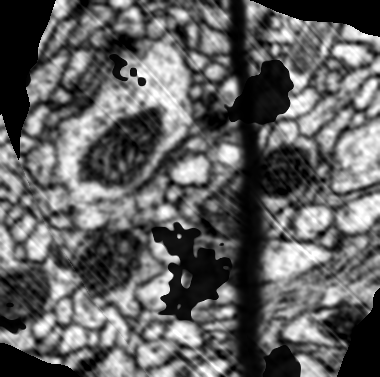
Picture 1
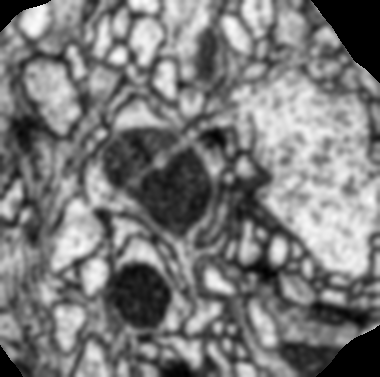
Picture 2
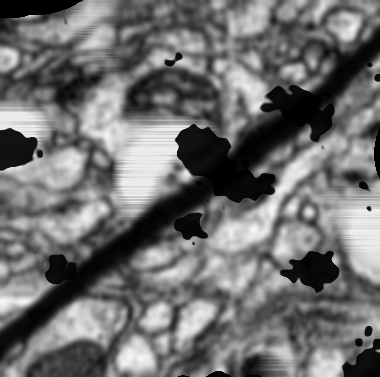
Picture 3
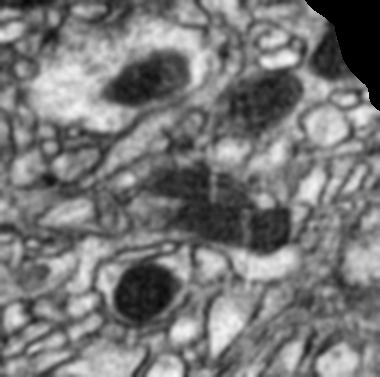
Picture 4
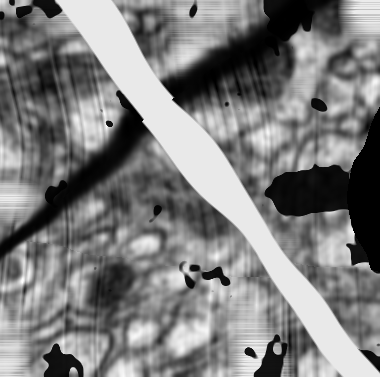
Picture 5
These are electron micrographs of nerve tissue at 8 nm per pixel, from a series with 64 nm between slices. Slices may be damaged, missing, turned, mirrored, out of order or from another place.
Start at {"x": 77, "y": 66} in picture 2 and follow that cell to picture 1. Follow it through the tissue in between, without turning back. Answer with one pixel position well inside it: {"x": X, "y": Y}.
{"x": 206, "y": 374}

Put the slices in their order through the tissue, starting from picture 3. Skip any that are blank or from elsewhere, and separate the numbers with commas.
3, 5, 1, 4, 2

